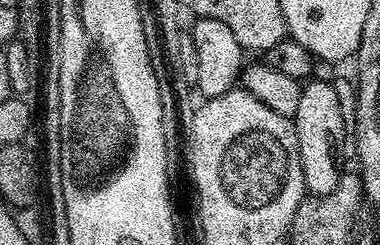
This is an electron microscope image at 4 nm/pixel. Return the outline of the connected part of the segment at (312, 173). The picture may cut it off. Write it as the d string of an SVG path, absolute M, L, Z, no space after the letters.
M308 80L303 85L301 100L293 118L297 147L301 155L303 187L308 194L320 197L329 195L336 181L336 160L340 153L337 145L340 124L345 120L343 105L339 102L339 93L327 81Z

